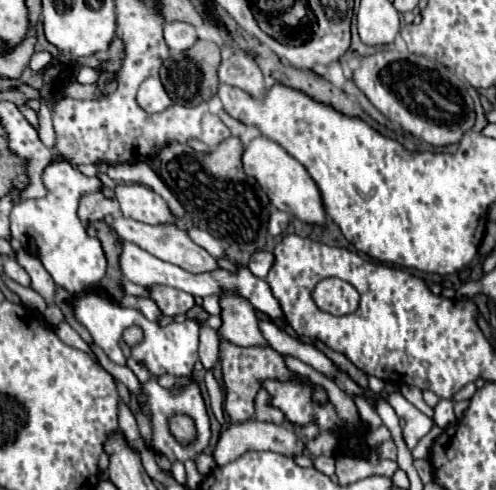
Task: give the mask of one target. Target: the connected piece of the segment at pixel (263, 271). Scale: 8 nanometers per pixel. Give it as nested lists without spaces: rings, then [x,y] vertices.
[[[256,252],[256,254],[252,254],[248,268],[250,268],[250,272],[254,272],[254,276],[264,278],[268,274],[272,262],[274,262],[274,258],[272,258],[270,252]]]

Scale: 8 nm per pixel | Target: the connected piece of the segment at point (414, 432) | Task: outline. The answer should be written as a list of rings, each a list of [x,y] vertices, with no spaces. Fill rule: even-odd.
[[[400,392],[390,394],[388,402],[395,409],[397,415],[405,420],[402,436],[404,436],[404,442],[406,442],[408,450],[414,450],[418,440],[430,432],[432,420],[410,404]]]

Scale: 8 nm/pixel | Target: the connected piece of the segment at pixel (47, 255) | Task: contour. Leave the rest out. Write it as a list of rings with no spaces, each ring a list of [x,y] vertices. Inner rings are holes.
[[[66,162],[48,164],[42,172],[42,182],[48,188],[48,196],[14,204],[10,212],[10,232],[12,238],[20,240],[30,254],[40,258],[48,274],[54,278],[56,286],[66,288],[70,294],[78,294],[102,280],[106,272],[106,258],[100,242],[86,234],[84,224],[76,216],[80,196],[84,192],[100,190],[102,182],[98,178],[80,174]]]

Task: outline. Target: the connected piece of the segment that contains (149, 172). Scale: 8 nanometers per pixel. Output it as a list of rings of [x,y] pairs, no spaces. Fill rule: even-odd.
[[[122,162],[122,164],[110,164],[106,172],[112,180],[124,180],[124,182],[138,182],[148,184],[154,192],[158,192],[174,214],[184,214],[180,202],[174,198],[174,194],[166,188],[166,184],[154,174],[154,170],[146,162]]]

